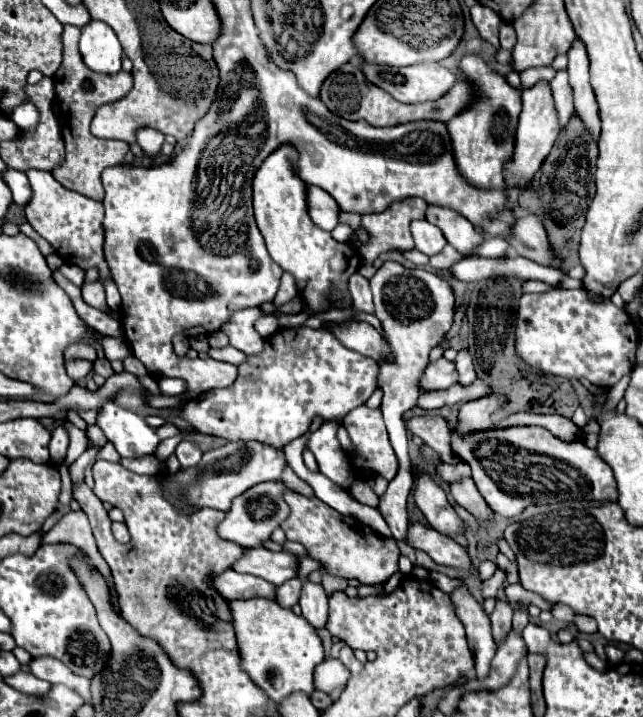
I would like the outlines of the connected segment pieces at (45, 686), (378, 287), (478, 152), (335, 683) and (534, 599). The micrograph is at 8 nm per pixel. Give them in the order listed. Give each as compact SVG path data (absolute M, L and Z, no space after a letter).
M19 671L11 677L5 677L5 683L11 685L13 689L17 689L17 691L23 691L23 693L35 695L35 697L45 697L51 689L51 683L47 683L43 679L37 679L35 675L25 673L25 671Z
M385 261L379 271L369 279L373 301L375 301L375 315L385 329L385 339L393 349L393 357L389 361L379 361L379 387L383 389L383 417L389 431L391 447L399 459L399 471L395 479L389 483L389 489L379 499L379 511L385 517L387 525L391 527L393 539L407 541L409 529L409 515L407 515L407 495L413 485L411 475L411 457L407 451L407 429L403 425L403 415L407 409L415 407L419 391L419 377L429 361L429 351L437 347L447 331L453 325L455 313L455 293L453 287L441 277L431 275L427 269L407 269L397 261Z
M471 55L463 57L461 69L465 71L471 81L479 81L479 89L487 93L475 109L467 109L467 113L461 113L459 117L453 117L447 123L447 131L451 137L453 147L453 159L457 165L457 171L465 181L477 189L497 189L501 193L507 191L507 181L503 175L503 165L511 161L513 147L515 147L515 129L517 129L517 117L521 113L521 95L505 81L503 75L497 75L491 71L483 59Z
M329 657L315 667L315 685L317 685L319 691L339 693L347 685L349 677L351 677L351 673L341 663L341 659L331 659Z
M519 583L515 585L507 585L505 587L505 597L511 605L537 605L539 609L551 609L553 605L547 603L545 599L541 599L539 595L531 593L531 591L525 591Z

